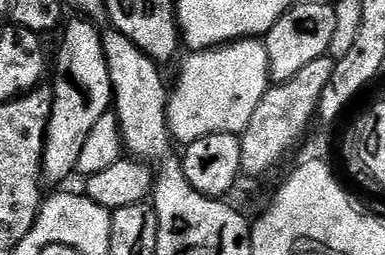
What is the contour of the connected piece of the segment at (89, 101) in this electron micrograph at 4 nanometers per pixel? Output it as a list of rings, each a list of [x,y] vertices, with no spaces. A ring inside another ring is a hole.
[[[87,18],[72,19],[67,21],[68,33],[65,34],[64,41],[60,44],[60,53],[56,56],[56,81],[51,81],[50,84],[52,113],[44,143],[44,180],[52,184],[60,184],[72,175],[77,175],[82,146],[86,146],[90,130],[94,130],[98,118],[109,115],[114,104],[101,29],[96,29],[99,27]]]

